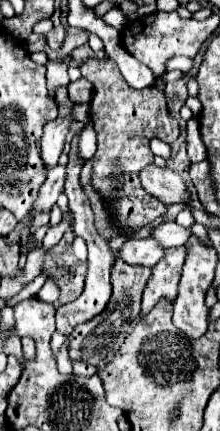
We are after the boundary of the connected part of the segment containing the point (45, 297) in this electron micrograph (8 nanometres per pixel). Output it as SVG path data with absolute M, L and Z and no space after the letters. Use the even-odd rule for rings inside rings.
M47 280L47 282L43 284L43 288L39 290L37 298L43 300L43 302L49 302L49 304L55 302L55 300L59 298L59 288L57 288L57 284L55 284L53 280Z

